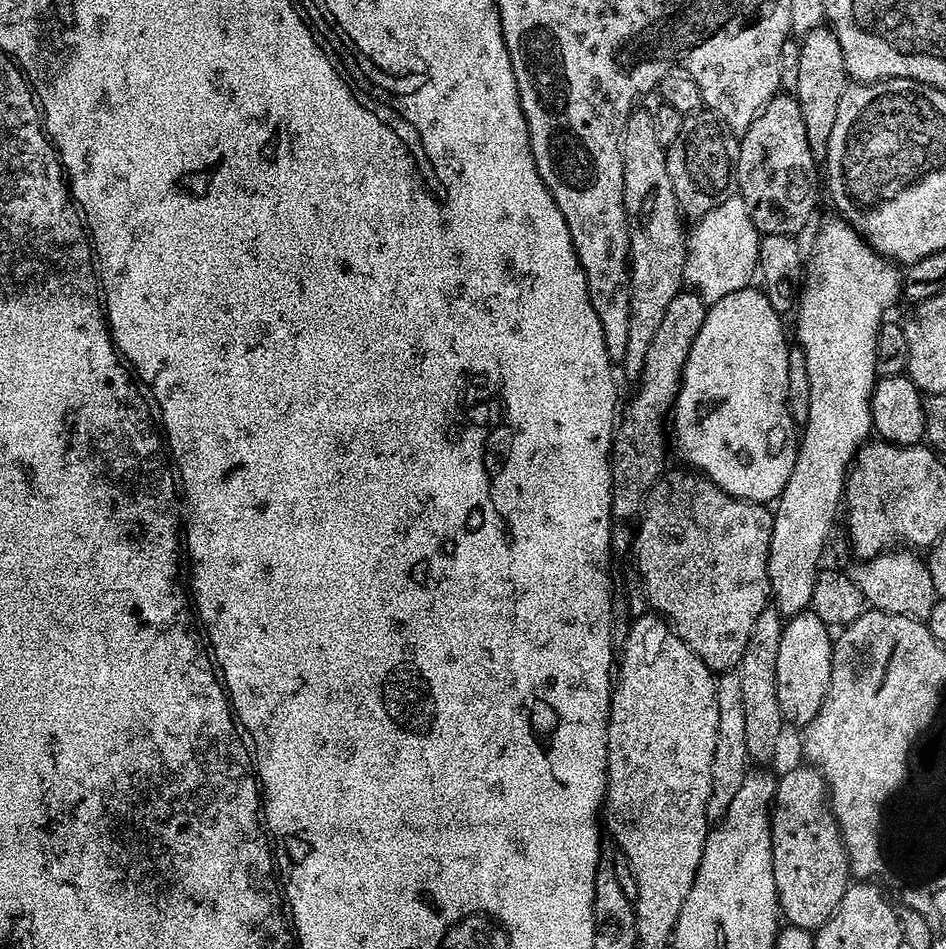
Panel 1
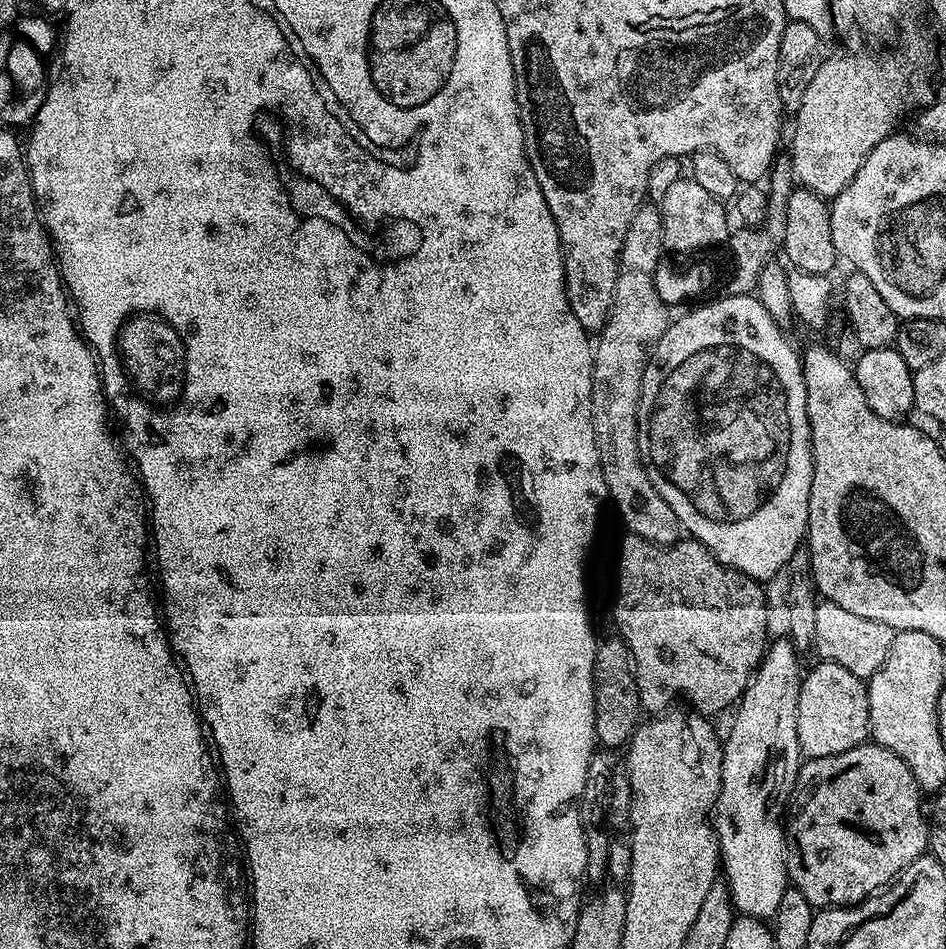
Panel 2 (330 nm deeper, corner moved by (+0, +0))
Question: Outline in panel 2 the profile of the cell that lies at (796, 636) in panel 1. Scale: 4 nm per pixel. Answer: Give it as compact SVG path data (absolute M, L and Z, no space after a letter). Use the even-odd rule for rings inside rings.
M820 660L803 673L798 694L798 746L807 759L842 754L869 739L868 685L846 666Z

